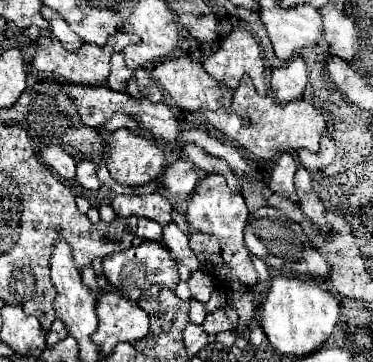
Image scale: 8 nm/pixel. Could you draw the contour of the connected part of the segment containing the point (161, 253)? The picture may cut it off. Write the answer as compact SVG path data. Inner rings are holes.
M144 240L140 246L132 246L128 250L122 252L114 252L104 260L104 276L108 278L108 282L118 288L124 296L128 296L130 300L138 300L140 294L150 288L152 284L162 284L170 290L174 290L178 286L178 272L176 272L176 262L170 258L168 250L158 244L158 242L150 242Z

